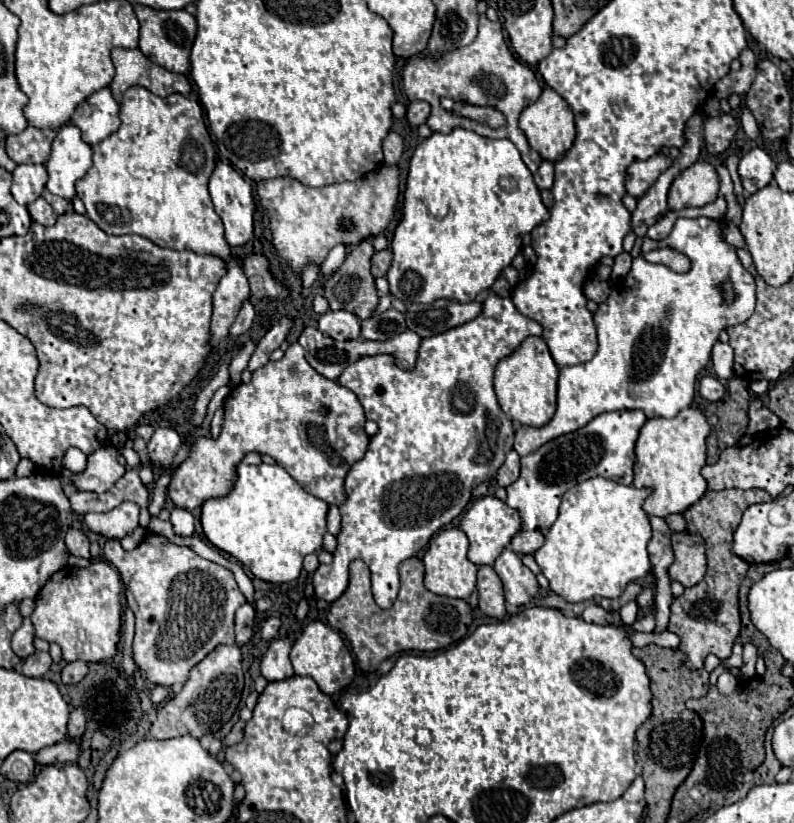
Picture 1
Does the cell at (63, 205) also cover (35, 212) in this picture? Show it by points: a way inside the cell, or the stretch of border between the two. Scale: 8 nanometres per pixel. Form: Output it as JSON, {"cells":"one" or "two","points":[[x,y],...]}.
{"cells":"two","points":[[42,196],[44,197],[44,199],[46,199],[46,201],[48,201],[48,203],[50,203],[52,209],[54,209],[54,211],[59,216]]}

